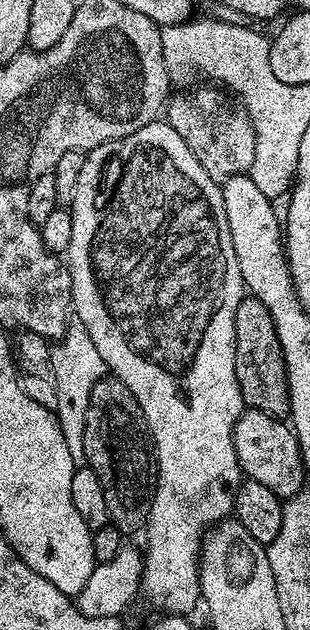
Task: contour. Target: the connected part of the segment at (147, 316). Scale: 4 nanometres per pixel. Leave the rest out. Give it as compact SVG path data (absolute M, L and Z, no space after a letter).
M156 119L150 124L140 126L132 134L107 144L101 144L86 153L86 161L80 170L76 182L74 199L68 205L72 214L72 242L68 253L70 270L70 299L72 312L77 323L96 342L96 350L100 350L100 358L104 358L107 369L113 379L124 382L128 390L132 390L132 398L140 406L154 441L154 454L158 461L158 485L154 487L152 510L146 519L144 537L144 563L142 566L141 595L147 596L156 607L162 608L166 614L190 614L194 607L200 604L200 589L198 587L198 557L202 546L202 538L208 526L213 526L220 520L227 519L234 510L235 485L243 479L242 468L236 458L234 445L234 427L244 410L240 386L236 382L236 306L240 306L244 295L244 285L240 266L236 262L236 250L232 250L232 234L228 230L228 214L224 214L224 198L219 181L213 180L196 162L196 154L188 150L188 142L176 134L176 130L168 122Z

